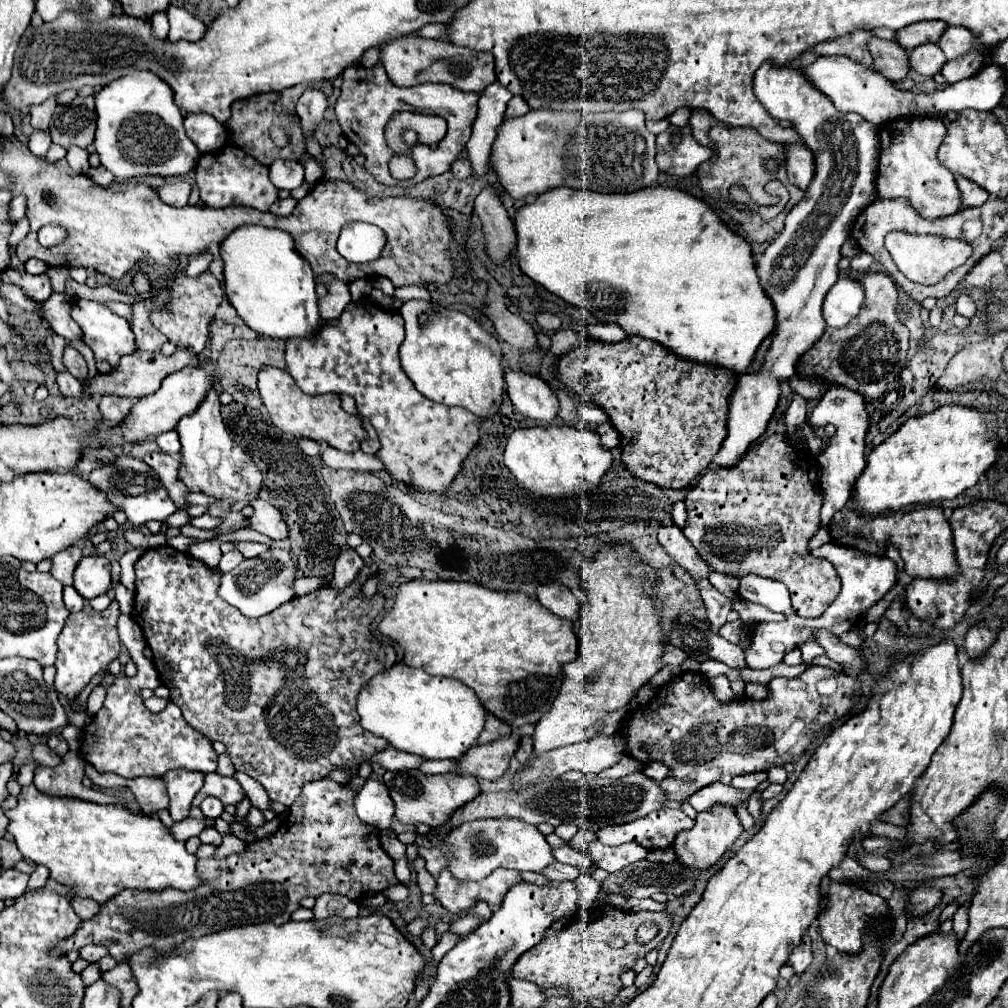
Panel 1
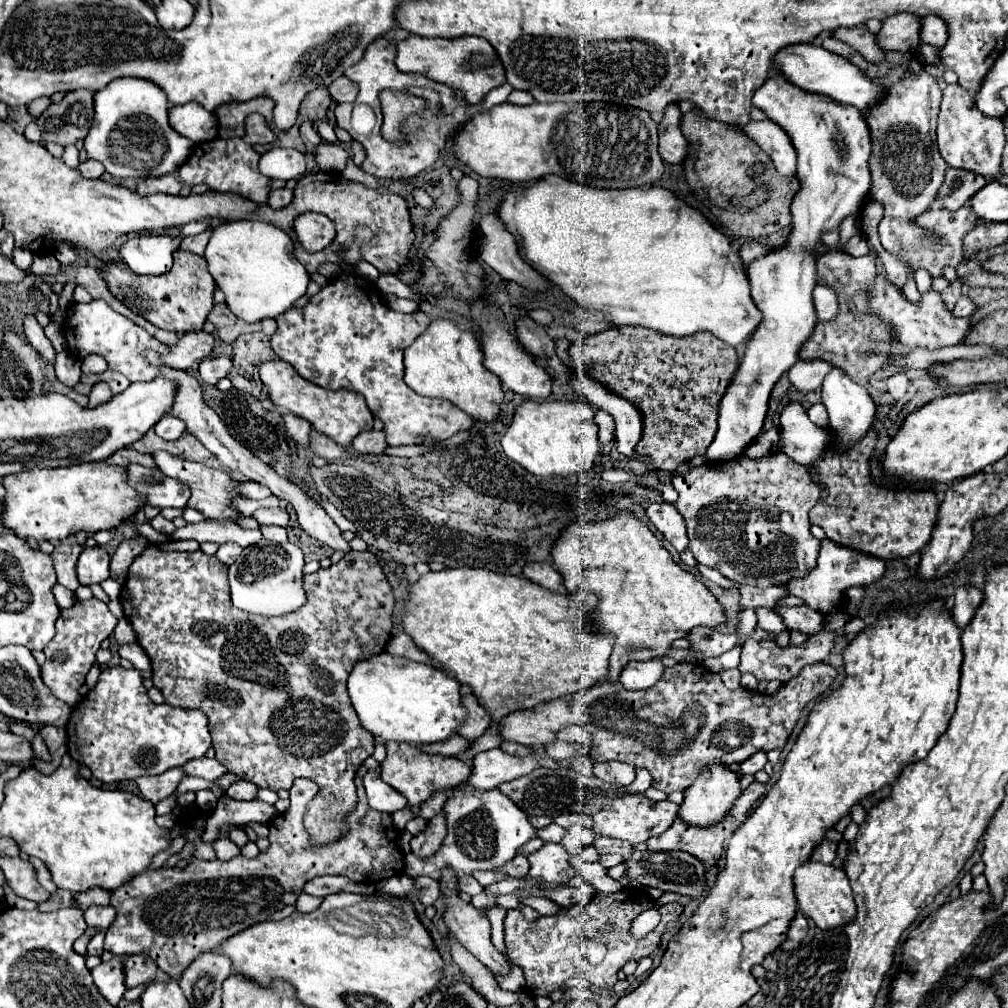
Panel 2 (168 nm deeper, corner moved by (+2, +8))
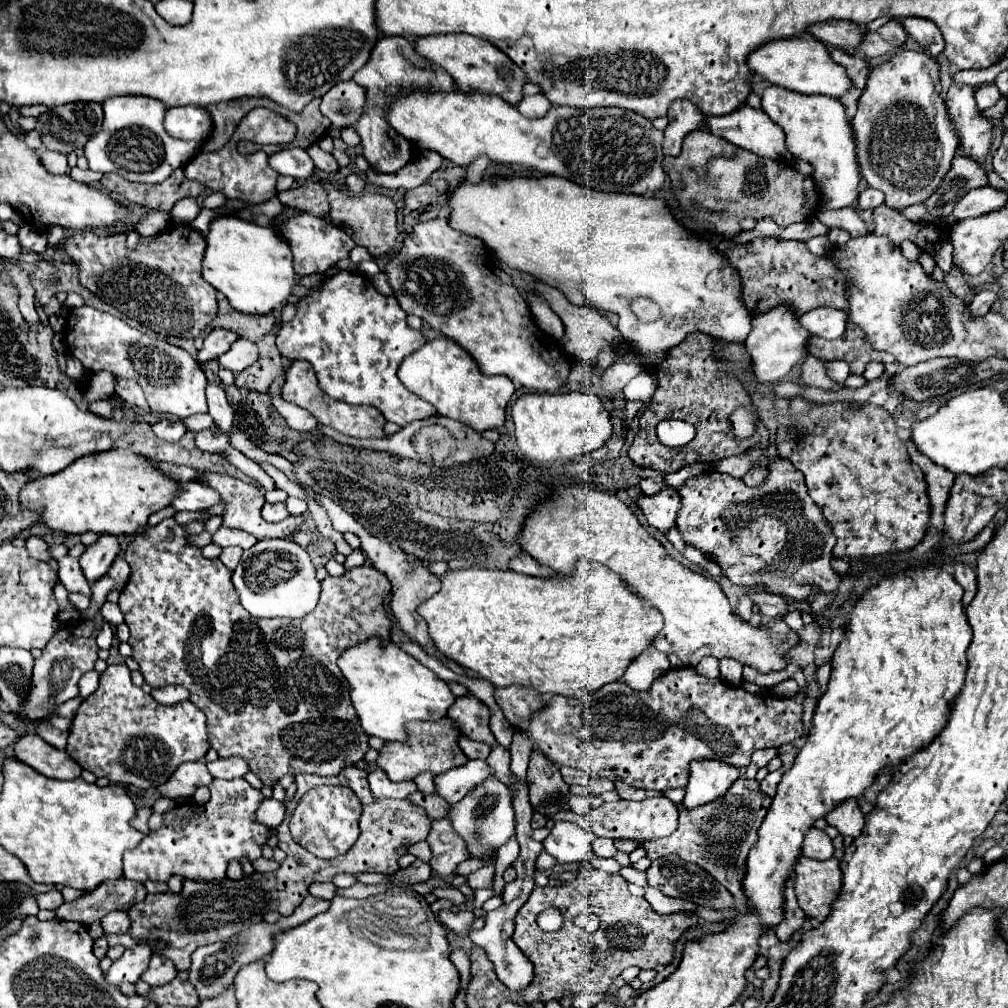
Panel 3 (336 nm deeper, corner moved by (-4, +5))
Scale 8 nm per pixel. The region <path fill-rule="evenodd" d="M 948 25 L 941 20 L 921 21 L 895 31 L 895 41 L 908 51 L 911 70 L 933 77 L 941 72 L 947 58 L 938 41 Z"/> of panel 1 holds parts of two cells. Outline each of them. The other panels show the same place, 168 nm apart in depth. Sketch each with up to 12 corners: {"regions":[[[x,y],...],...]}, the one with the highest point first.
{"regions":[[[941,20],[916,22],[895,31],[909,52],[938,43],[947,28]],[[938,43],[909,51],[911,70],[933,77],[947,58]]]}

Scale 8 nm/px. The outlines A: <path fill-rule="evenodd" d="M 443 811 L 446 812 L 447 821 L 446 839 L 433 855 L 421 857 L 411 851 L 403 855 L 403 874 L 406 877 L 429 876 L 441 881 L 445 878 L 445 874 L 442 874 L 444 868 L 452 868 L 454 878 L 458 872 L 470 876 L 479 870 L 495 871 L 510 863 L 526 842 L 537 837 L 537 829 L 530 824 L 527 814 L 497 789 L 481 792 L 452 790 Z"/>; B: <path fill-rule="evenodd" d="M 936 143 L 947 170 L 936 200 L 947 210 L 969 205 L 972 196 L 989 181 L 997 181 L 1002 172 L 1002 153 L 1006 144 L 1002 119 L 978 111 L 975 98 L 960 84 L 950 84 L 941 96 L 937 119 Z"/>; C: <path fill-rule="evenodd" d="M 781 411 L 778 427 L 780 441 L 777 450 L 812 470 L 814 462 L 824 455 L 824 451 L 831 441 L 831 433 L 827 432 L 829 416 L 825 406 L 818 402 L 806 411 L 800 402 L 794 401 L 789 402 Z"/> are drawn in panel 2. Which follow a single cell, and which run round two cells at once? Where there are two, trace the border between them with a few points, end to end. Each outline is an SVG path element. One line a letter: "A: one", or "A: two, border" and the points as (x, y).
A: one
B: two, border (947, 167), (951, 166), (974, 171), (989, 180)
C: two, border (807, 411), (807, 416), (814, 423), (826, 429)

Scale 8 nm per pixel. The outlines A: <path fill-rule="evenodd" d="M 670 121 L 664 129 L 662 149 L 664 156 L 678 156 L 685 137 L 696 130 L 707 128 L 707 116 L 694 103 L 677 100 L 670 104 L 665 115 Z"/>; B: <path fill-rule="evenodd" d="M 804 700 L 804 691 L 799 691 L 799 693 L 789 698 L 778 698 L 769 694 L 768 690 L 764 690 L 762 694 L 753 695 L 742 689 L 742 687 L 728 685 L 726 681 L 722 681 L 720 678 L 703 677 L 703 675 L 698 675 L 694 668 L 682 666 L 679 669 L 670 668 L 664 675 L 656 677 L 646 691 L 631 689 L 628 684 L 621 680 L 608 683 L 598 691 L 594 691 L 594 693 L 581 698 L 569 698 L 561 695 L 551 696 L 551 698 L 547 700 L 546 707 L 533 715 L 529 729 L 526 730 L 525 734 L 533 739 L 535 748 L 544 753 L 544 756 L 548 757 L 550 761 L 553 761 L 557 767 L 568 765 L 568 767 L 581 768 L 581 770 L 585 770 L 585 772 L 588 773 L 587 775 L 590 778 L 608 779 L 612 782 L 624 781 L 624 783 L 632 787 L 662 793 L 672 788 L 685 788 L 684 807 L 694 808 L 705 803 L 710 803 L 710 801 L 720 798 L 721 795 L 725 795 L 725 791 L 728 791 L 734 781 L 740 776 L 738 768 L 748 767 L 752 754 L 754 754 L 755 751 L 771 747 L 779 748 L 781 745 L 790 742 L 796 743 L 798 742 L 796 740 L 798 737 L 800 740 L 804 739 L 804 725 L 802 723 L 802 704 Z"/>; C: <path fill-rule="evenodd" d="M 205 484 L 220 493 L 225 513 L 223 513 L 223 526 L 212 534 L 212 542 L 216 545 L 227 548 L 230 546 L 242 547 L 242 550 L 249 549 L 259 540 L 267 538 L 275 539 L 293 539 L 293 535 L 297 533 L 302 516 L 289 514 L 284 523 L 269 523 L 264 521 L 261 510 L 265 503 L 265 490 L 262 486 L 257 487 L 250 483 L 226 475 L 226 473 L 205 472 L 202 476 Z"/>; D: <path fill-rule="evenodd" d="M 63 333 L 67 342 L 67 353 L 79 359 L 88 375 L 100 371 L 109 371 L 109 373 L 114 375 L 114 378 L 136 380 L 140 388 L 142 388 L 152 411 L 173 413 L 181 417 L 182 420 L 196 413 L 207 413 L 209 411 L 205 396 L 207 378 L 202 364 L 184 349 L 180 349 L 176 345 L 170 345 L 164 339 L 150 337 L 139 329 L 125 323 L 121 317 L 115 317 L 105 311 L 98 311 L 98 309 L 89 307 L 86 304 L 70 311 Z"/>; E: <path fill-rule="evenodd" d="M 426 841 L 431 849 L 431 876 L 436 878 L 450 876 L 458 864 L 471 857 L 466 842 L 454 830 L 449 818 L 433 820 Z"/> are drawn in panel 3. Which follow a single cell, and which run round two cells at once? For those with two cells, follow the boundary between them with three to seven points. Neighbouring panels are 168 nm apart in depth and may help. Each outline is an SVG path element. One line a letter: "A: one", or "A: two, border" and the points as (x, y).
A: one
B: two, border (737, 768), (718, 758), (694, 759), (688, 765), (685, 788)
C: two, border (223, 526), (245, 530), (258, 540)
D: one
E: one

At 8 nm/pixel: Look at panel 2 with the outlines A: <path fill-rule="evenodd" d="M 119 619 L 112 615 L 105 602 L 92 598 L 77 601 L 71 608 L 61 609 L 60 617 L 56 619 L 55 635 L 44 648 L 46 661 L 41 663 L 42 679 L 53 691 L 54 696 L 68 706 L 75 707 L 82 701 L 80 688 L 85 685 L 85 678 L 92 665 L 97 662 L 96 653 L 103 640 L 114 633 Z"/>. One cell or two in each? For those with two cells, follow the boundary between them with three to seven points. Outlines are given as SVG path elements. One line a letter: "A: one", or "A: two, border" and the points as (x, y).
A: one

